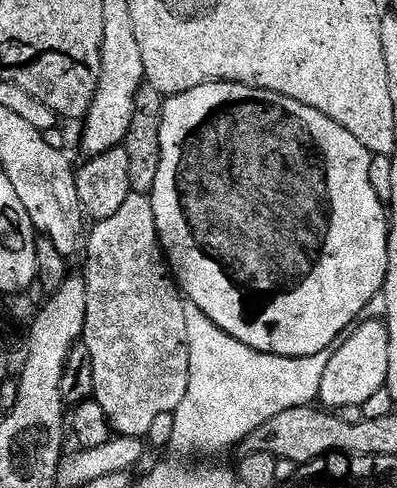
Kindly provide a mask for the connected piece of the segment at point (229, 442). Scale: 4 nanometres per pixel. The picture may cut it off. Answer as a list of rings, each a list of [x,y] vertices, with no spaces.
[[[185,299],[184,309],[186,310],[186,334],[188,335],[188,349],[190,350],[190,386],[186,386],[186,398],[182,398],[182,402],[175,410],[174,434],[171,447],[173,449],[176,448],[178,455],[216,456],[219,452],[230,451],[231,448],[233,451],[246,437],[254,434],[254,430],[258,430],[258,426],[262,426],[262,422],[270,422],[270,418],[274,418],[274,414],[282,414],[282,410],[309,407],[319,397],[320,387],[322,386],[322,374],[326,374],[328,352],[319,352],[313,356],[275,356],[269,352],[259,352],[242,342],[238,342],[230,334],[222,331],[213,320],[206,318],[206,314],[202,314],[202,310],[198,310],[198,306],[194,306],[194,302]]]

